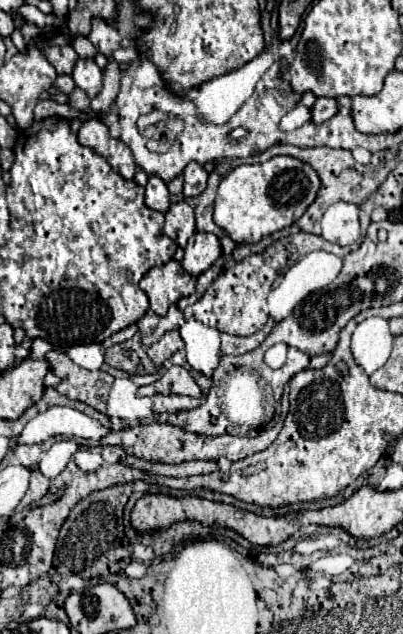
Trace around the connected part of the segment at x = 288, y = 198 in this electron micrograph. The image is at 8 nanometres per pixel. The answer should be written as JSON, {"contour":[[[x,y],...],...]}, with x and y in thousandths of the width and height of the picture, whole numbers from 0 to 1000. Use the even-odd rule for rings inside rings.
{"contour":[[[675,248],[660,257],[596,260],[541,292],[531,352],[586,383],[640,383],[660,371],[734,352],[784,314],[789,298],[789,273],[734,248]]]}

